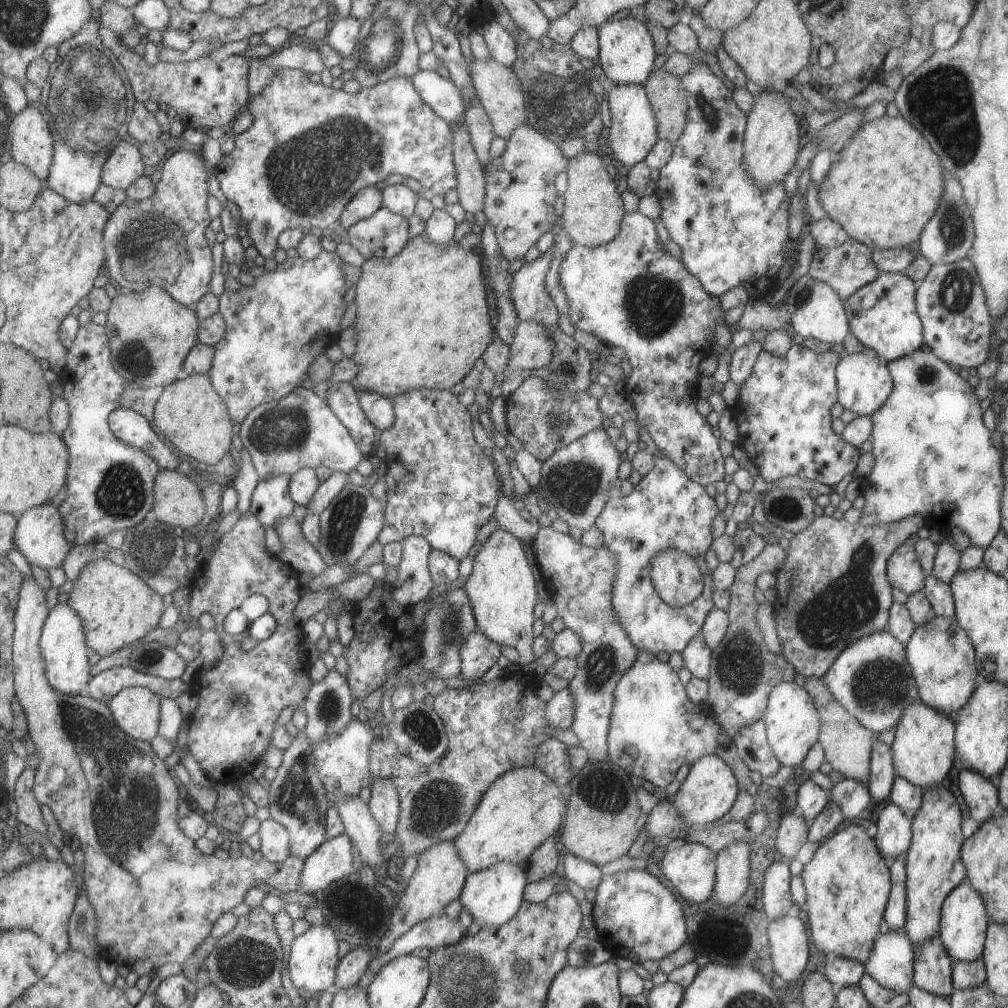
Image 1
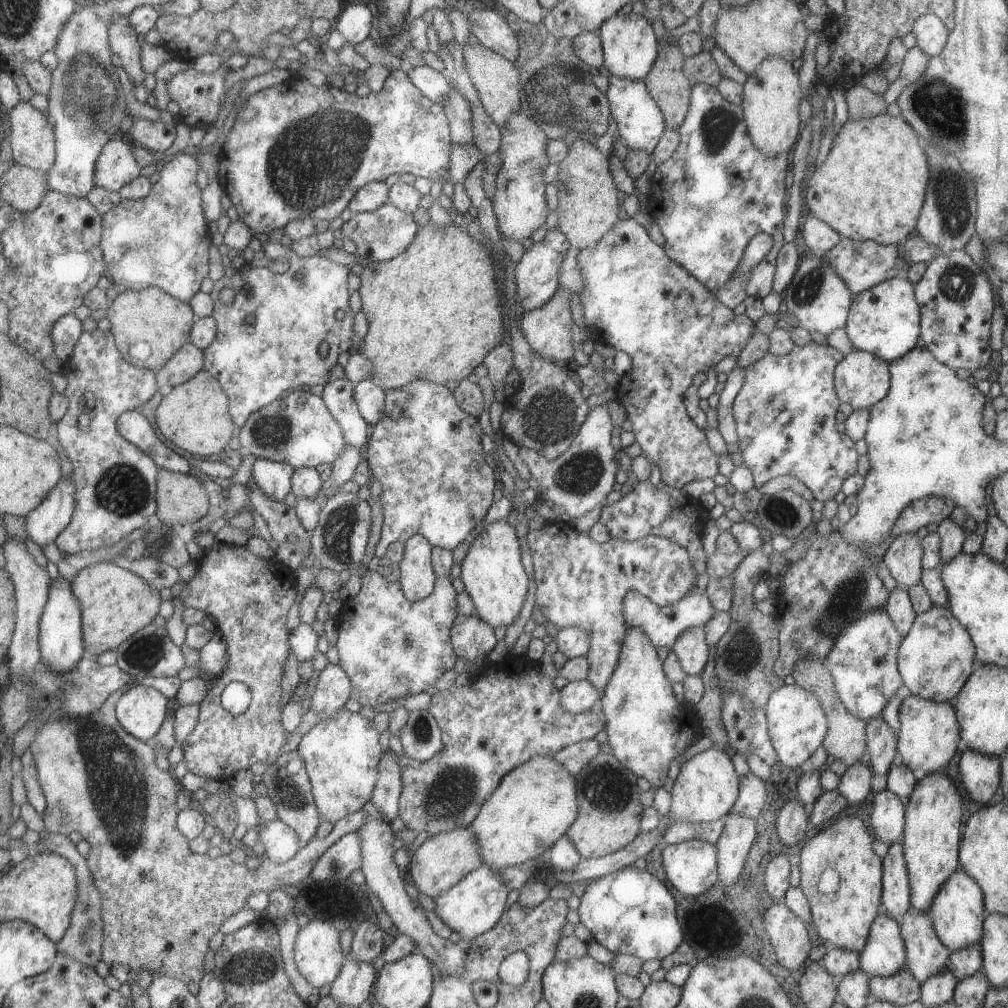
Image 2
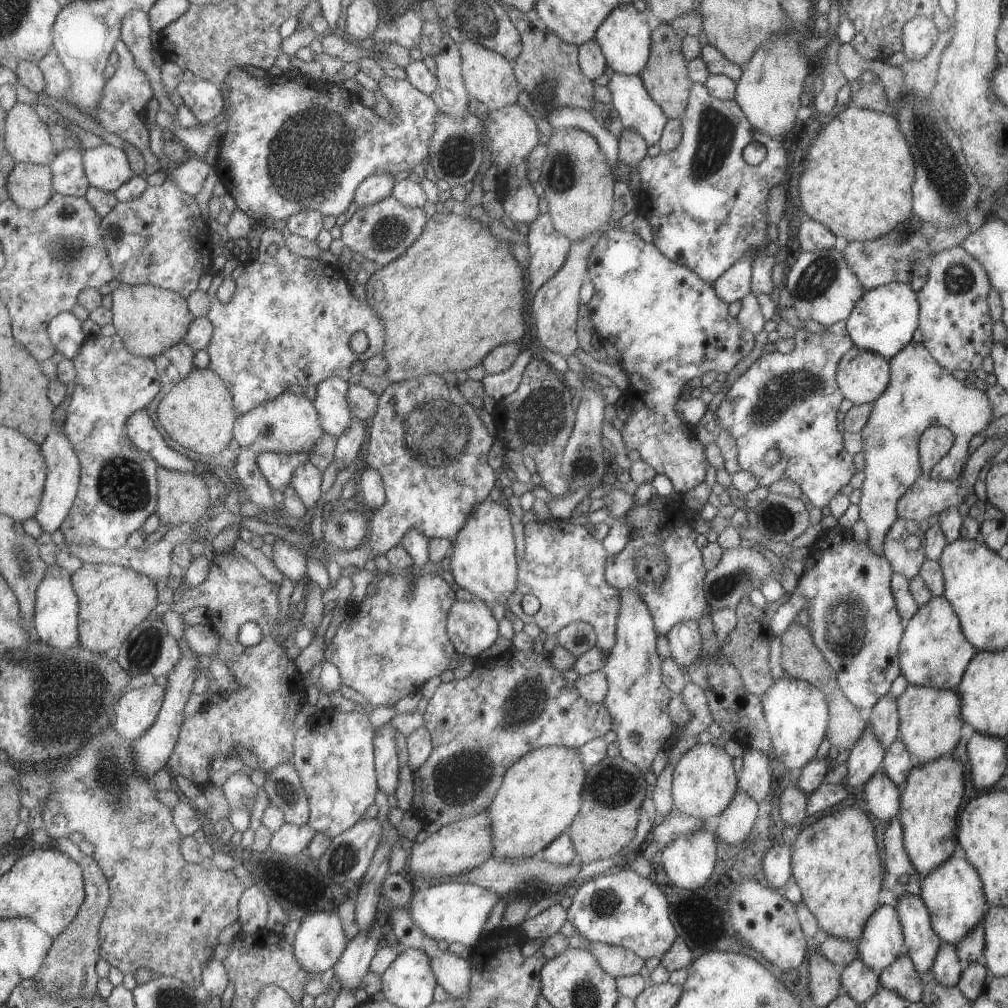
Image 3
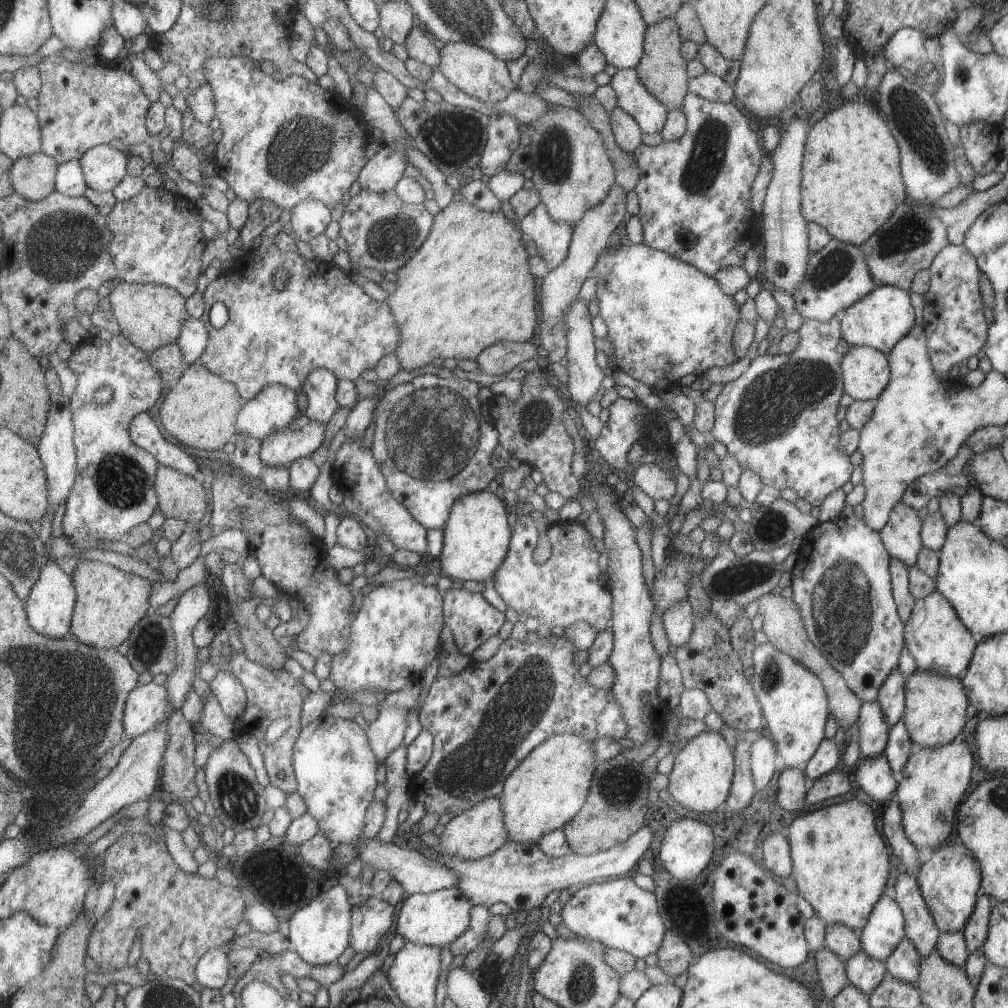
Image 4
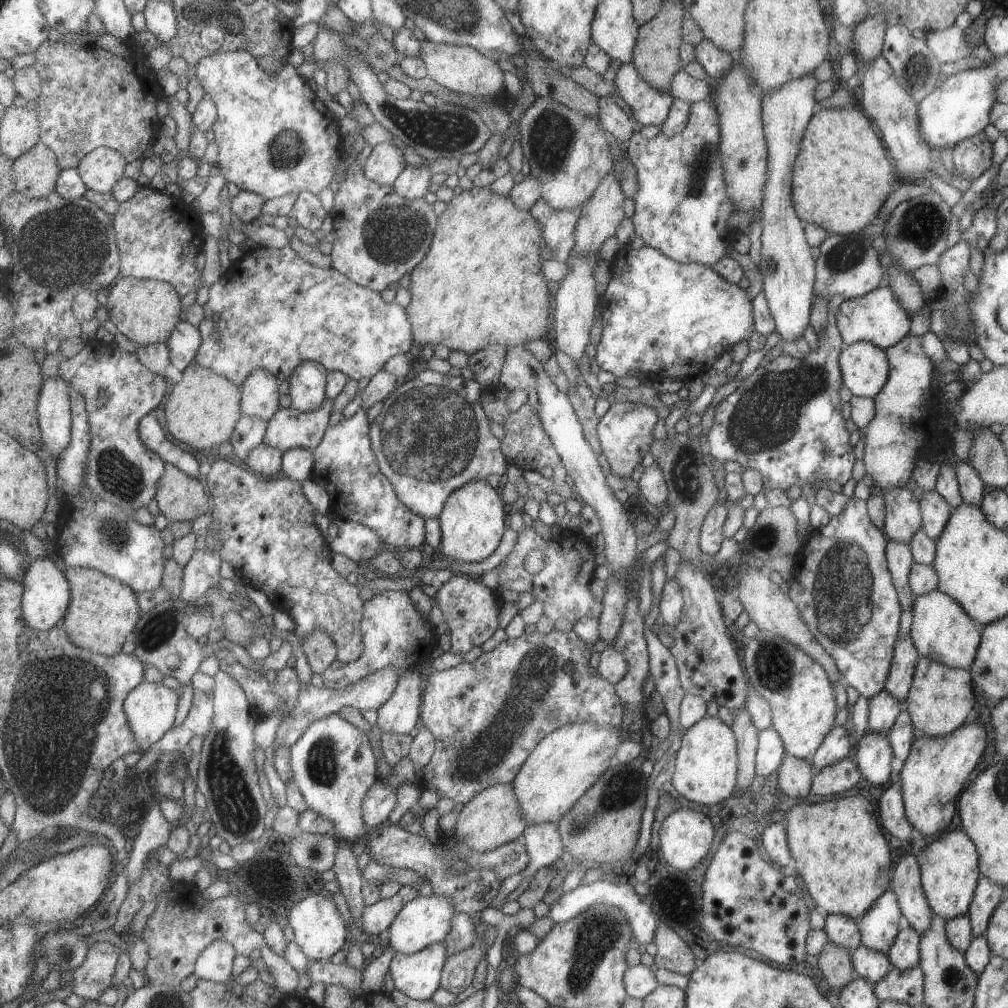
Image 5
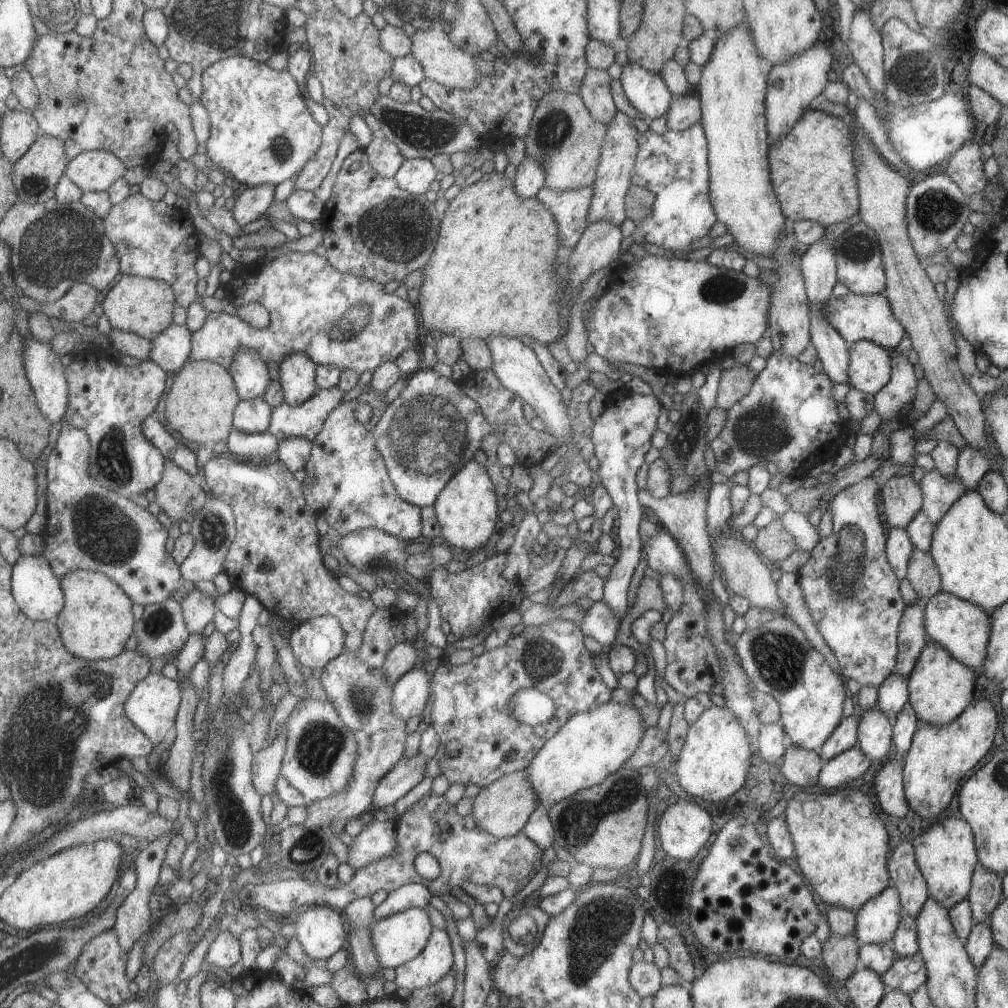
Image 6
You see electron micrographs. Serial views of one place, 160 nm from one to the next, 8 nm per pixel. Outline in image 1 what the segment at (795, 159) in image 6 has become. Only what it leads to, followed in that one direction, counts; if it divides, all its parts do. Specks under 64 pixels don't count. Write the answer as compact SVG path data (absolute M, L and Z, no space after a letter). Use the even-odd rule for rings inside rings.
M883 114L881 118L875 118L871 122L867 122L865 126L861 126L857 130L853 137L850 140L847 140L847 143L843 146L843 149L836 154L836 159L823 182L819 184L817 190L817 200L819 201L819 206L825 211L825 216L828 217L832 222L837 222L838 226L841 226L847 237L859 242L860 244L869 246L871 248L877 249L895 249L895 248L905 248L905 247L914 247L923 230L923 226L929 222L929 218L932 218L935 214L935 208L939 204L939 198L943 194L943 172L939 168L939 158L935 156L935 152L931 150L931 146L927 144L927 140L923 138L922 134L919 133L911 124L908 124L902 117L897 116L895 118L889 118L886 114Z

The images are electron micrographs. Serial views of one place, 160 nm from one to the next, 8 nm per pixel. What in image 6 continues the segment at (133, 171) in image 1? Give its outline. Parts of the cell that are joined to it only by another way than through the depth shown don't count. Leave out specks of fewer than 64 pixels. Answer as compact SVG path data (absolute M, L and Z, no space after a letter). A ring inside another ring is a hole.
M94 150L78 154L70 160L66 175L84 193L109 191L111 185L125 176L128 166L116 154Z

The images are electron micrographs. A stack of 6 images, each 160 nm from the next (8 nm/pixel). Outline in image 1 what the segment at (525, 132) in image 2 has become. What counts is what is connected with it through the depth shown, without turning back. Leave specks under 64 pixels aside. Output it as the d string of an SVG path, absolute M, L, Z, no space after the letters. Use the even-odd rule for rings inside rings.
M528 123L518 126L509 134L504 146L504 152L496 158L490 158L483 169L483 178L485 180L484 187L484 206L483 214L486 222L493 226L496 242L501 255L507 261L524 258L527 250L534 246L544 233L552 231L557 216L553 209L553 202L558 196L555 189L555 176L560 172L564 172L567 166L567 158L559 152L559 148L534 130Z

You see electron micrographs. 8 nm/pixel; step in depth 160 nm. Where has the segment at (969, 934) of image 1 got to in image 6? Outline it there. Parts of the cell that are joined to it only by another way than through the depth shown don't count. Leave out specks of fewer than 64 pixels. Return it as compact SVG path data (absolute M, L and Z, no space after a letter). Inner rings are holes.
M961 816L945 817L910 839L916 865L928 886L928 896L949 908L967 896L973 869L978 863L972 830Z

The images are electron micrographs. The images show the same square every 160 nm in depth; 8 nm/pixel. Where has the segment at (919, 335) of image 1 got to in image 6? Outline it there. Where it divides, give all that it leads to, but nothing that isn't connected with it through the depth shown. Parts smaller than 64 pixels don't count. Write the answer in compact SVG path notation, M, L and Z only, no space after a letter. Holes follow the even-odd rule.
M851 292L842 296L831 294L824 304L824 310L828 323L848 344L864 340L874 342L886 350L893 350L905 334L905 329L893 316L888 300L880 294L858 295Z

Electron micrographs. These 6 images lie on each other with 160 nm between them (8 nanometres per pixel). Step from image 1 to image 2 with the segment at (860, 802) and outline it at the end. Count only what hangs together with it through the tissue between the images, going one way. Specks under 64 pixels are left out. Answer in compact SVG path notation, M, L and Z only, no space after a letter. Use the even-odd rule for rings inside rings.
M865 760L851 763L840 776L837 790L843 798L850 804L861 802L867 793L871 791L872 770Z

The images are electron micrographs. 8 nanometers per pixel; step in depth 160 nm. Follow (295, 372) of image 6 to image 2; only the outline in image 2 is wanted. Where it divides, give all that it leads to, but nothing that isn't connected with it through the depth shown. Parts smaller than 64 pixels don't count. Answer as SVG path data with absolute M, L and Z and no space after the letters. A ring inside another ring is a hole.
M349 378L335 379L324 386L322 397L341 425L348 444L361 447L366 446L369 437L366 419L359 414L355 385Z

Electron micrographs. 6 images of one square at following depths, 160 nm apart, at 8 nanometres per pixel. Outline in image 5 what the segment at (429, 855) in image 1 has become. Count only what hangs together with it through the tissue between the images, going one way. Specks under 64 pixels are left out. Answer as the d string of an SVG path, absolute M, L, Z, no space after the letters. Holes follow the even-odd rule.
M511 783L489 786L467 802L455 820L455 836L475 852L489 852L520 839L527 822L521 816Z

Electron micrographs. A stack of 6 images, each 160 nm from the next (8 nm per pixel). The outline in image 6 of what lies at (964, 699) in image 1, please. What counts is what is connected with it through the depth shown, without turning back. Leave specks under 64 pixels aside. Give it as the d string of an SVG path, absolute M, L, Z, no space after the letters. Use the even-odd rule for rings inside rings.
M941 590L925 600L923 616L928 640L940 644L953 658L971 668L977 676L984 672L982 666L991 630L989 614L980 609L980 606Z

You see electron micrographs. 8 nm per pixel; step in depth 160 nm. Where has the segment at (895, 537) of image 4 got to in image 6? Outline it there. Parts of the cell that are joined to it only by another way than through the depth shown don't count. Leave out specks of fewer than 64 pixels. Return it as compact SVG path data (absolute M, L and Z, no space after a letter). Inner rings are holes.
M911 475L891 476L880 486L881 504L890 527L905 528L921 508L922 492Z

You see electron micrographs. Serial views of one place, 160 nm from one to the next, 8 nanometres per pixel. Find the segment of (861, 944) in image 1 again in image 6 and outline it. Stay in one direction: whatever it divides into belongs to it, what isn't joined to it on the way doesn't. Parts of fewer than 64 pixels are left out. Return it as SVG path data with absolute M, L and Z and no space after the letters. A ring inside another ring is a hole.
M842 786L821 793L806 794L797 790L795 796L786 802L784 814L799 870L807 878L811 890L825 904L855 912L868 898L879 894L890 885L891 878L886 867L887 852L890 851L887 845L887 834L883 822L879 820L877 812L873 809L873 803L863 792L849 790Z

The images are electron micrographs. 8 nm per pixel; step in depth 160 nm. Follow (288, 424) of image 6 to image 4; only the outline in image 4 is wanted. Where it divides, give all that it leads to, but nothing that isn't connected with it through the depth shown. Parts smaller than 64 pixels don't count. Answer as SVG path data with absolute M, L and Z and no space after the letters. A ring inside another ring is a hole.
M299 414L285 430L275 430L262 442L261 460L264 466L289 468L299 458L311 457L325 443L326 424Z

